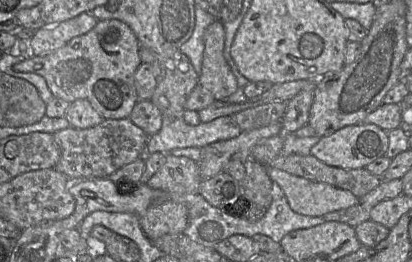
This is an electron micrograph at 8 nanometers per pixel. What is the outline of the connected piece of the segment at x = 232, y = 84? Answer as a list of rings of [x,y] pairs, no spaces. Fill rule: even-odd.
[[[215,20],[204,31],[204,53],[201,69],[198,74],[198,85],[211,92],[216,101],[226,100],[239,88],[236,77],[224,58],[225,30],[223,23]]]

